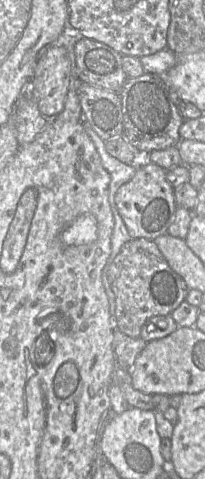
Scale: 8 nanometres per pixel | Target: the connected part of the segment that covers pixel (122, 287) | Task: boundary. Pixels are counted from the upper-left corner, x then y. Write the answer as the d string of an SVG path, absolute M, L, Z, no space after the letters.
M137 238L126 242L108 268L115 294L115 328L127 336L140 337L144 323L155 316L166 316L183 302L189 288L171 269L153 240Z

